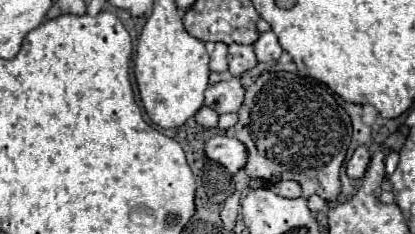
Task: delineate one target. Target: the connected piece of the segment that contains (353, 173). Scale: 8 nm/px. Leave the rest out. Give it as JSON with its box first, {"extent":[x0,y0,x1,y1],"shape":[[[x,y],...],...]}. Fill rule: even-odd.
{"extent":[346,147,370,179],"shape":[[[358,147],[352,155],[352,159],[348,161],[346,165],[346,173],[350,179],[360,179],[364,177],[366,169],[368,169],[368,163],[370,163],[370,151],[366,147]]]}

